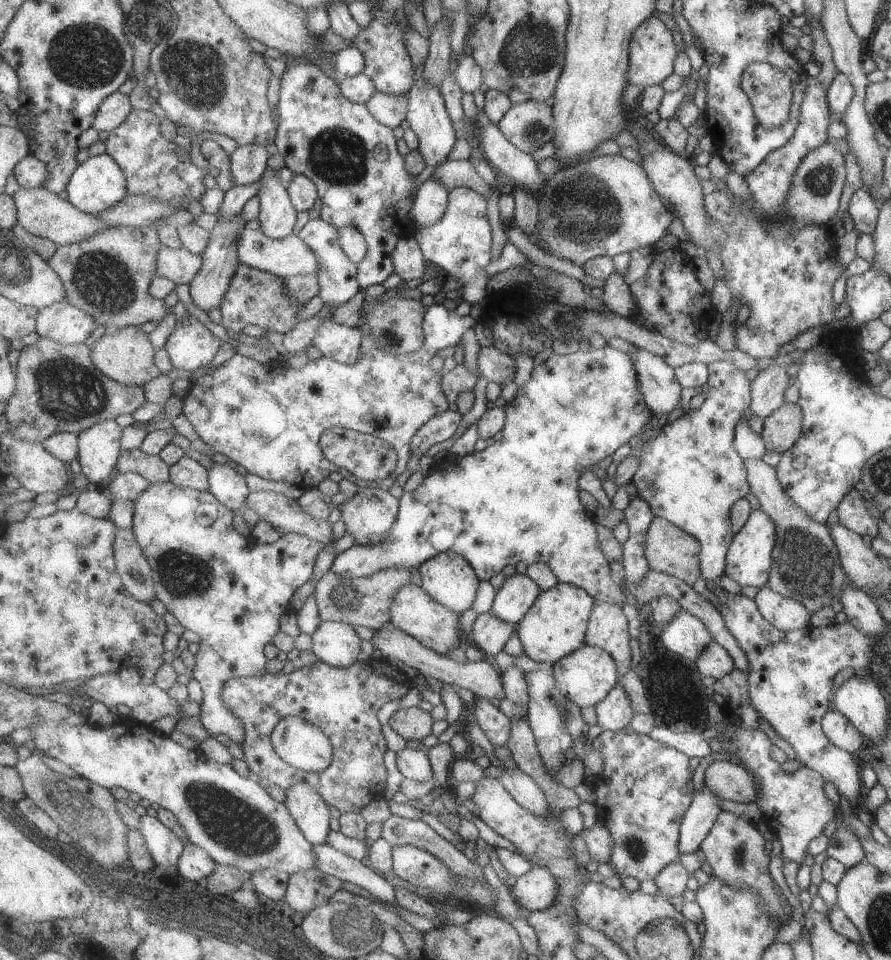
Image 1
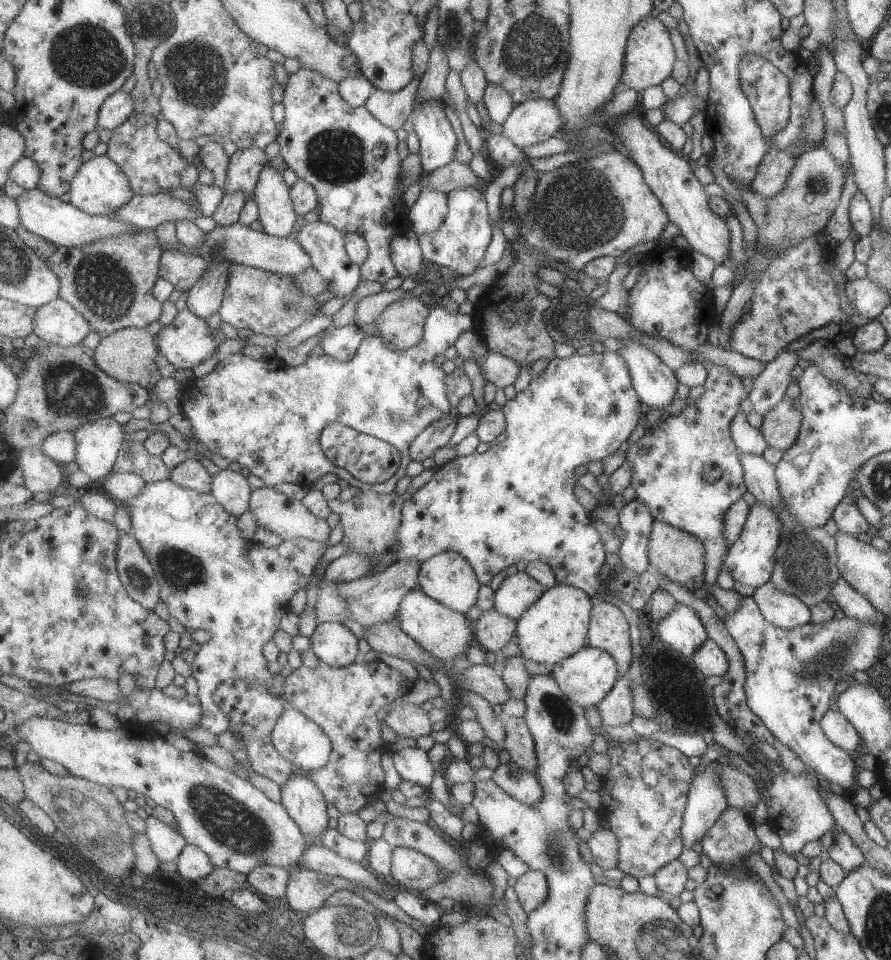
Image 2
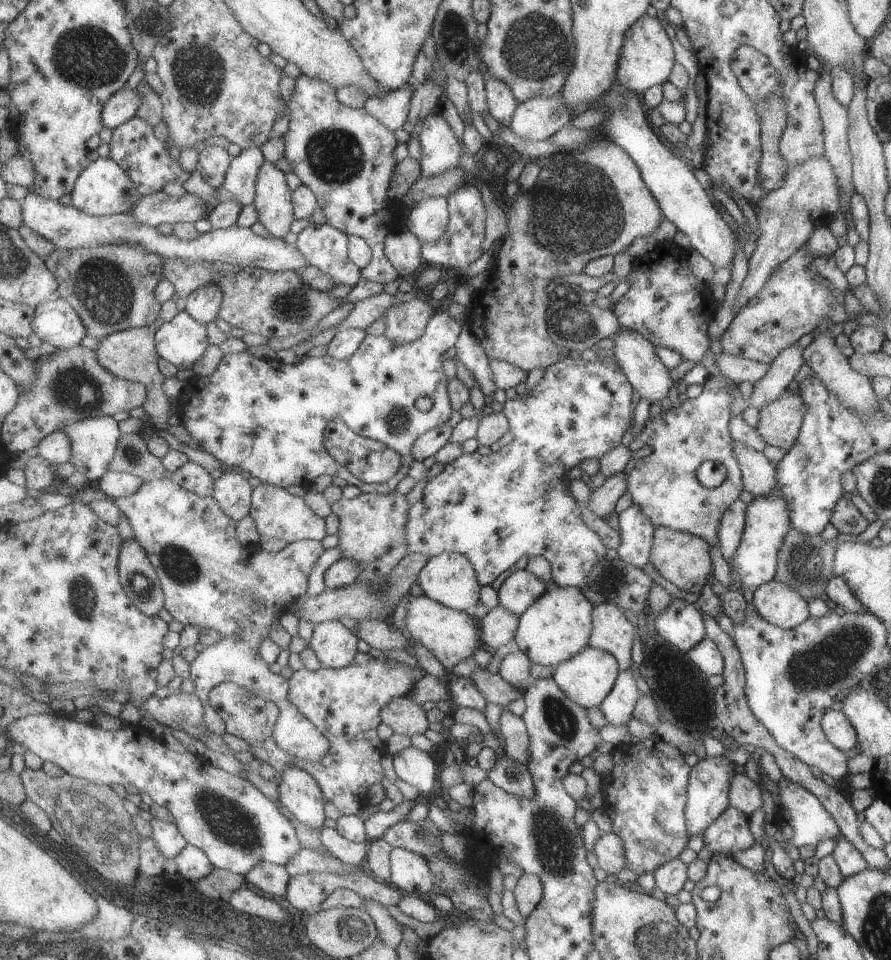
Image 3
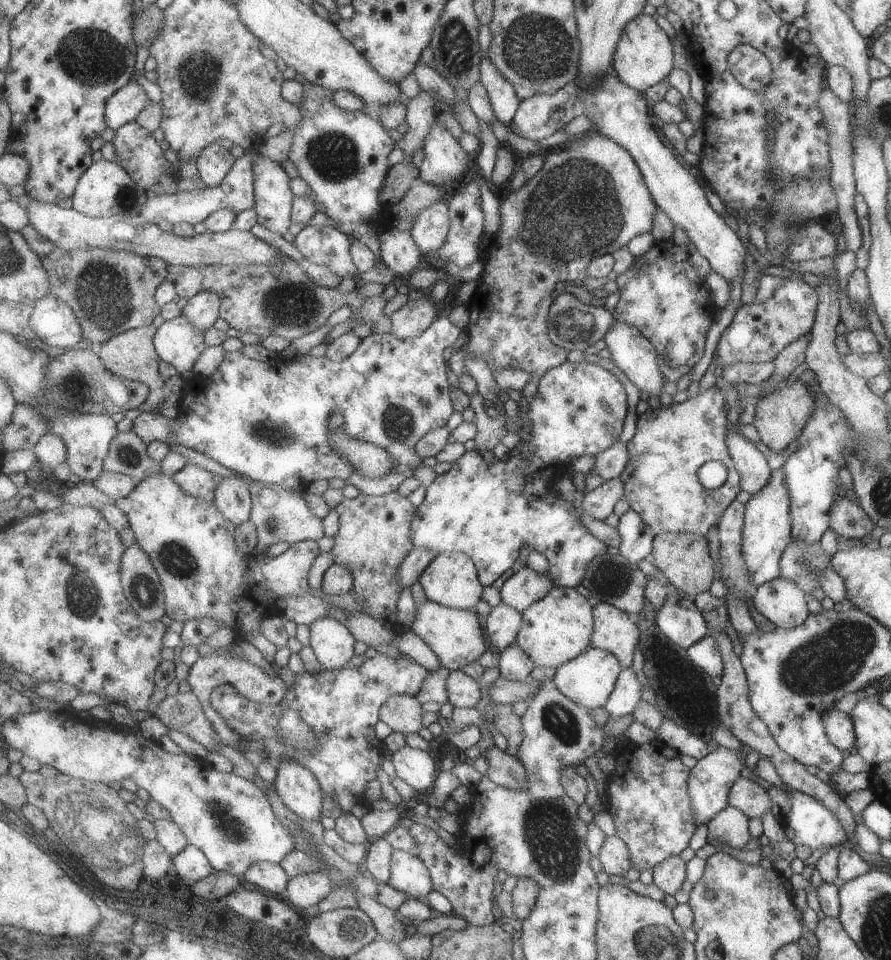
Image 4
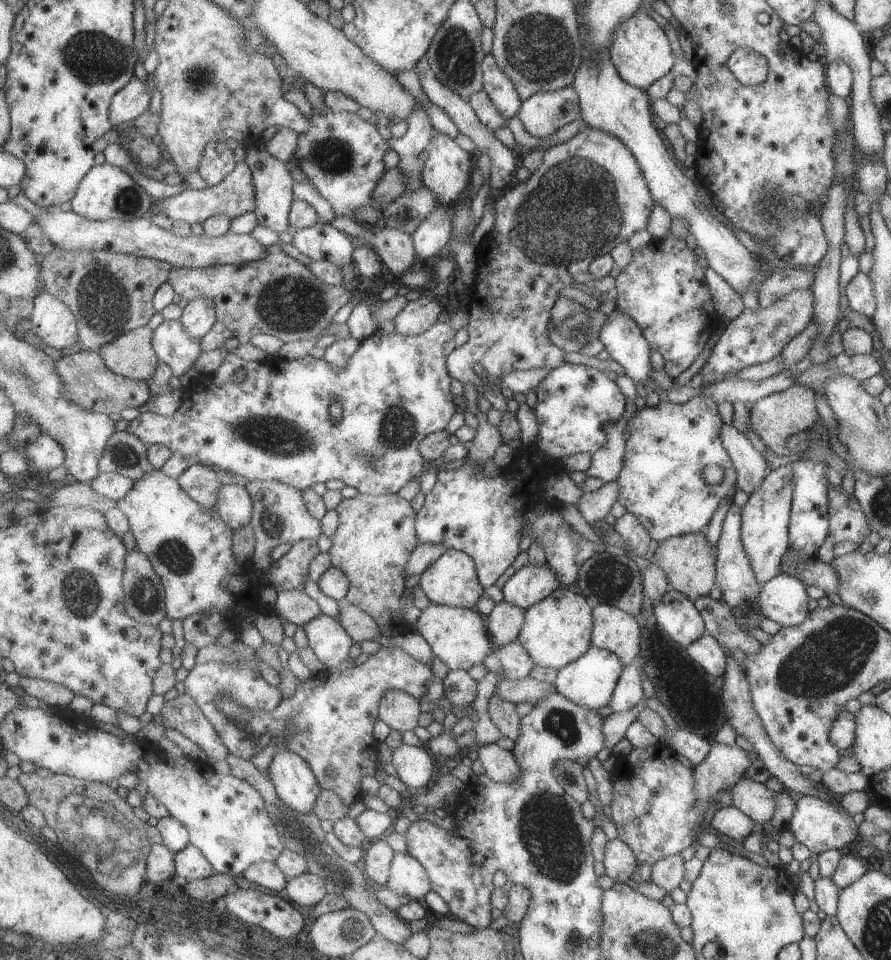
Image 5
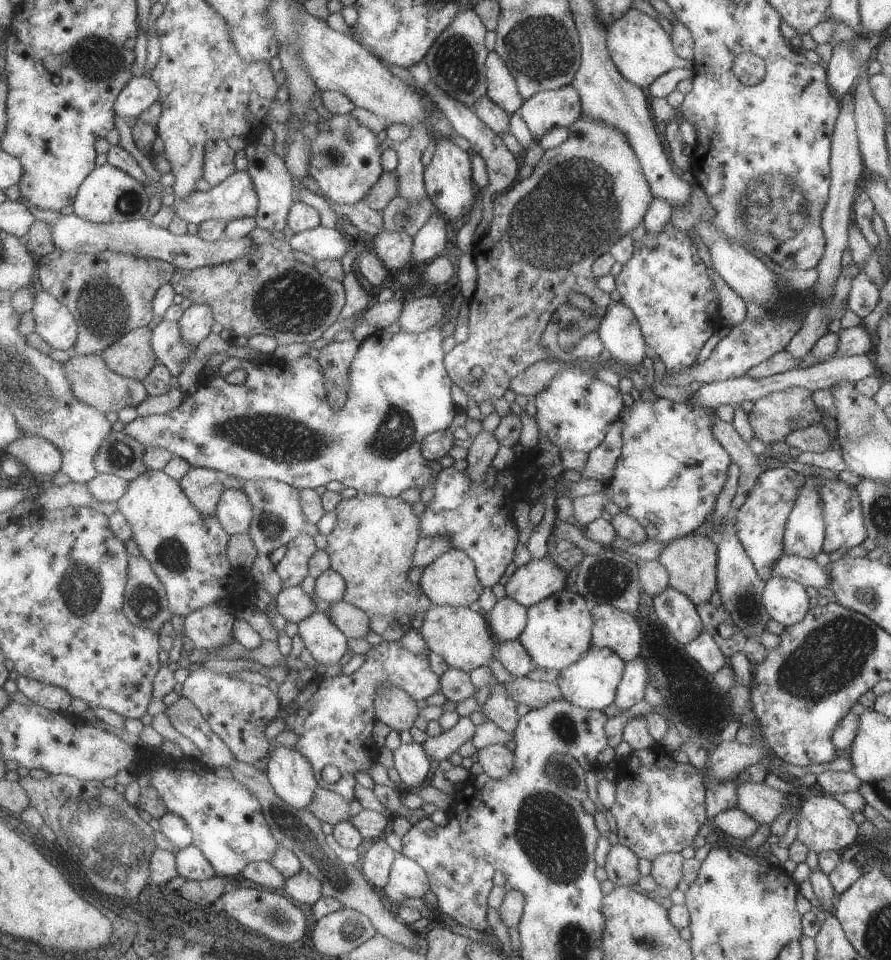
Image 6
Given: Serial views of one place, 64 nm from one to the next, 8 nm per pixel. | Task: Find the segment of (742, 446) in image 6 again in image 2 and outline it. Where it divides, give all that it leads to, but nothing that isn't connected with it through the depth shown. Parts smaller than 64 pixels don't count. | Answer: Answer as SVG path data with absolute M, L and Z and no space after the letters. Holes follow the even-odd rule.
M739 454L743 466L744 480L748 492L755 496L758 502L770 505L778 514L783 524L780 544L776 547L776 562L771 581L781 590L797 596L809 607L816 605L826 596L830 596L832 585L840 578L837 567L837 542L824 527L813 529L804 528L788 512L775 472L775 465L768 463L762 455Z

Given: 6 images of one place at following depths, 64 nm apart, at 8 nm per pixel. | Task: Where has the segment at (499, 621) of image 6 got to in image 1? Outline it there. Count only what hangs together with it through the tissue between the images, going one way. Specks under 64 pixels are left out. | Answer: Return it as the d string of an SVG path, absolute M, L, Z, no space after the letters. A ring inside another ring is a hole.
M492 611L479 615L471 634L471 641L476 642L487 655L498 657L516 631L519 631L518 626L502 620Z

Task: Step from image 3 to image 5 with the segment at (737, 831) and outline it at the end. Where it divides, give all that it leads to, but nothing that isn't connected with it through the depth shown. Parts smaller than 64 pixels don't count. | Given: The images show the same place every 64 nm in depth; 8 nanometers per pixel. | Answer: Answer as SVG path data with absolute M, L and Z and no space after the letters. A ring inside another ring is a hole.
M722 807L712 817L711 826L718 832L726 834L738 842L743 842L752 834L755 822L739 808Z

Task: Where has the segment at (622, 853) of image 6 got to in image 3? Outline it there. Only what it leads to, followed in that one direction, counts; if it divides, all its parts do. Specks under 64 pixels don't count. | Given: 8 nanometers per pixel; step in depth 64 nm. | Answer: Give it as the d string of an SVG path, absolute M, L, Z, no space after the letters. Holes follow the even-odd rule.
M603 833L600 840L594 842L593 852L598 860L599 868L605 870L608 875L620 872L627 868L628 862L624 858L624 844L614 833Z

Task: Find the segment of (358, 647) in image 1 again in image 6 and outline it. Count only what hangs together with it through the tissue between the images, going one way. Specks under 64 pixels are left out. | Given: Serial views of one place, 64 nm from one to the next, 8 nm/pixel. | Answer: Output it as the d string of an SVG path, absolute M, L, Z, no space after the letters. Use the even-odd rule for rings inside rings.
M316 612L300 624L301 637L319 663L338 664L350 650L350 637L327 612Z

